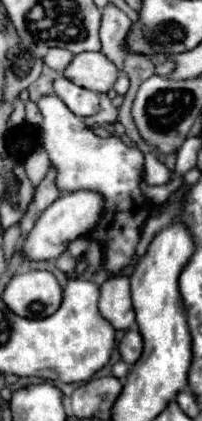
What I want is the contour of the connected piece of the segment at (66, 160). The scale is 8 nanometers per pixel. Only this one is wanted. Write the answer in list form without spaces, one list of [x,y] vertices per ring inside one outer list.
[[[57,95],[41,97],[37,107],[43,115],[43,149],[47,151],[51,165],[57,169],[57,189],[61,193],[85,189],[103,197],[103,215],[89,237],[97,239],[103,247],[103,269],[109,275],[119,275],[131,263],[143,225],[153,209],[153,203],[139,189],[143,179],[143,153],[137,145],[125,145],[117,135],[96,135]]]

